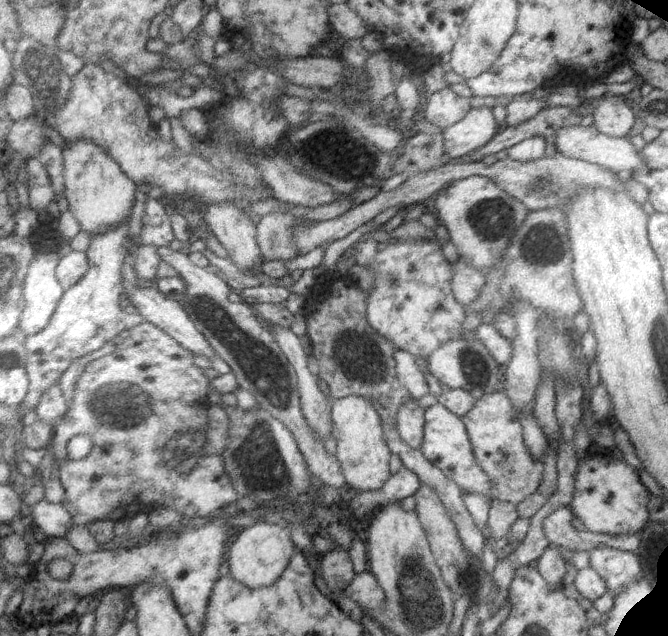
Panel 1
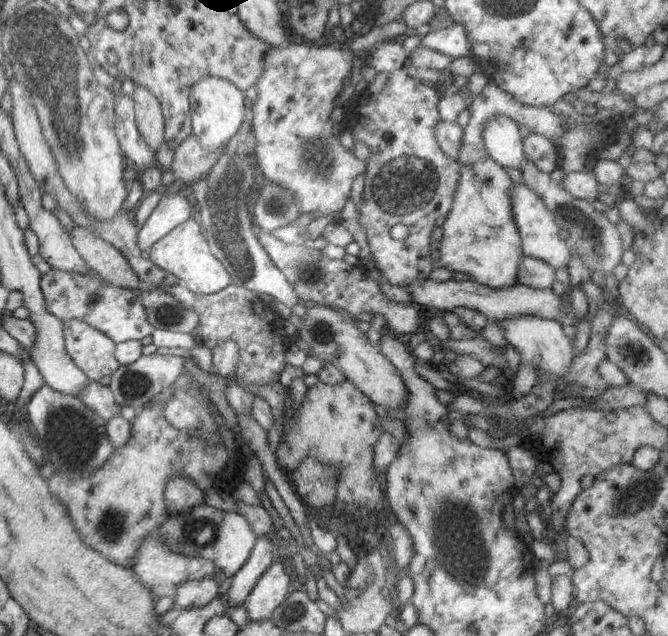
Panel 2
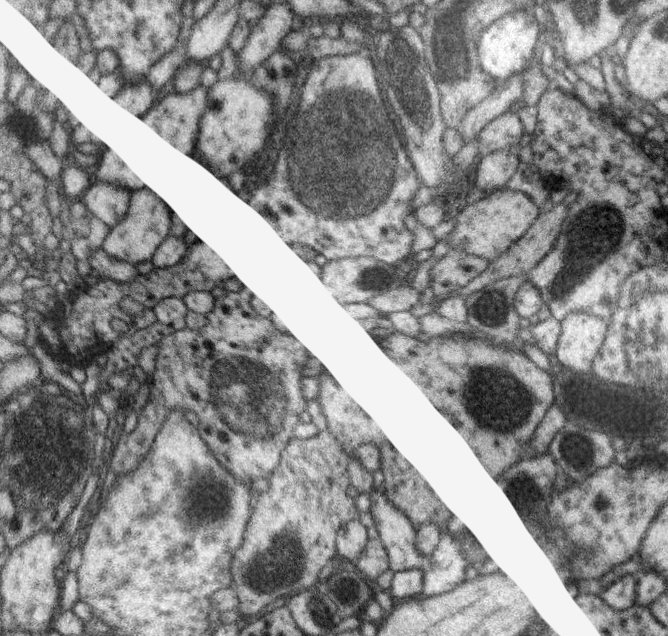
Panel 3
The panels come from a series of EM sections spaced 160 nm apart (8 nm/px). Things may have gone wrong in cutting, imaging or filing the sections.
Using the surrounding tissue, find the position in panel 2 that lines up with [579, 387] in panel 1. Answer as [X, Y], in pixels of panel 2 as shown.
[39, 415]

